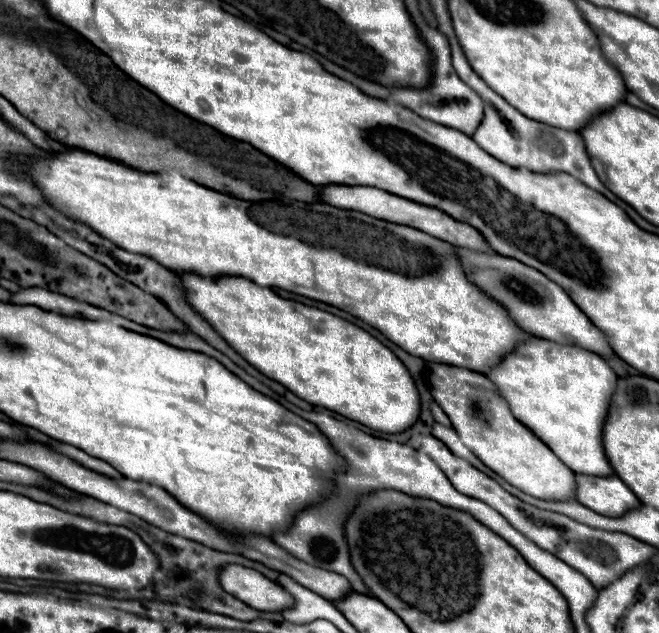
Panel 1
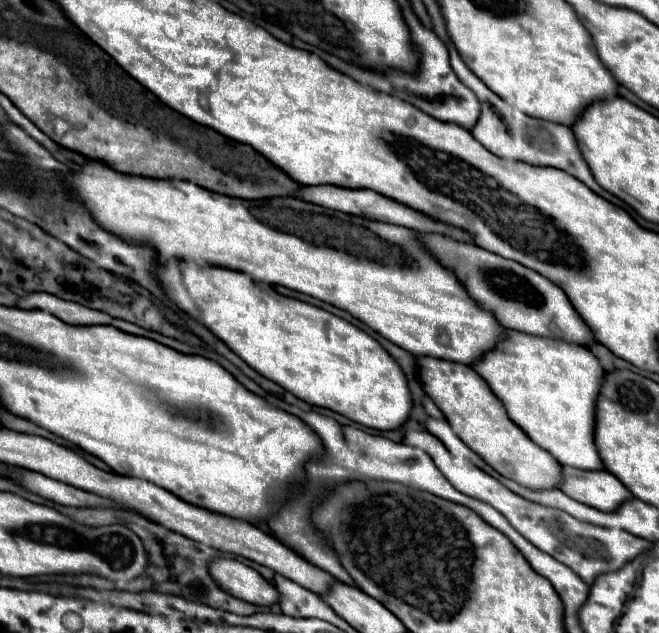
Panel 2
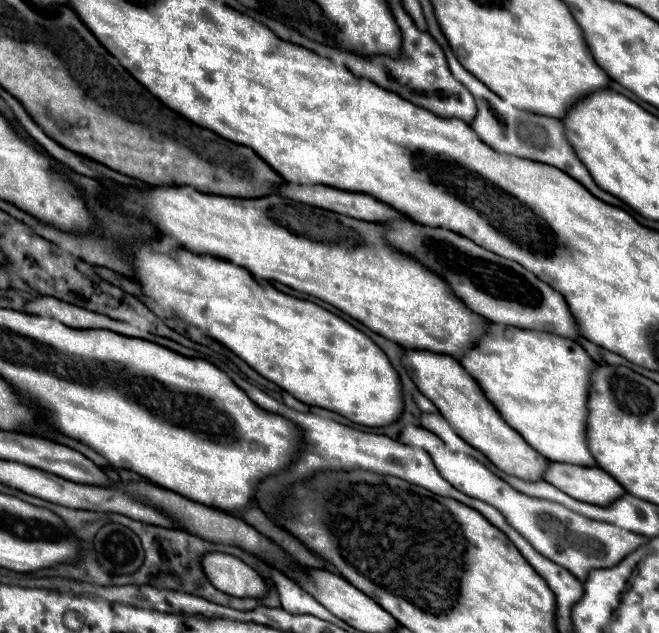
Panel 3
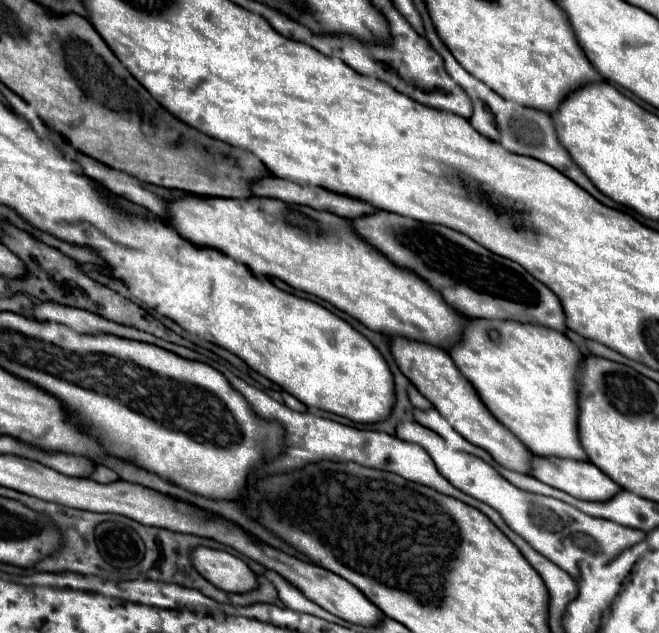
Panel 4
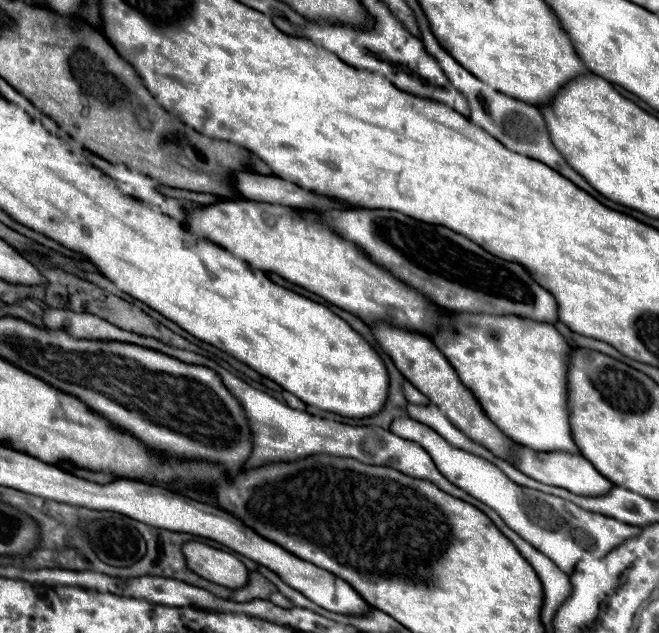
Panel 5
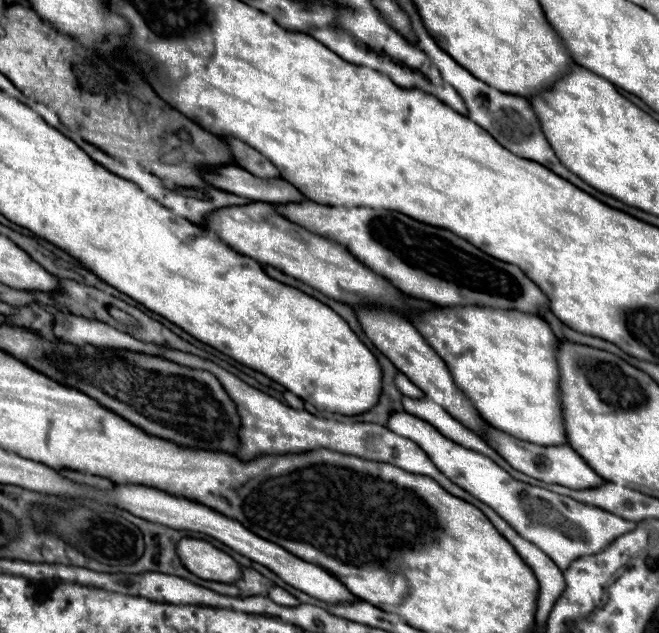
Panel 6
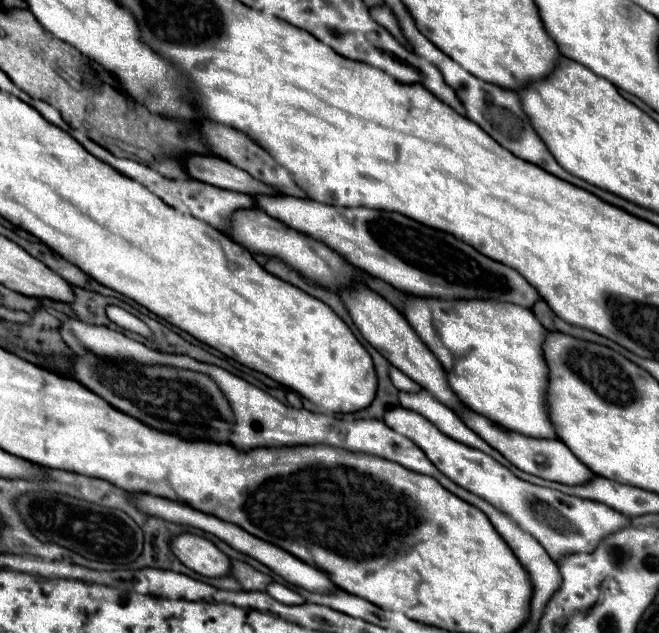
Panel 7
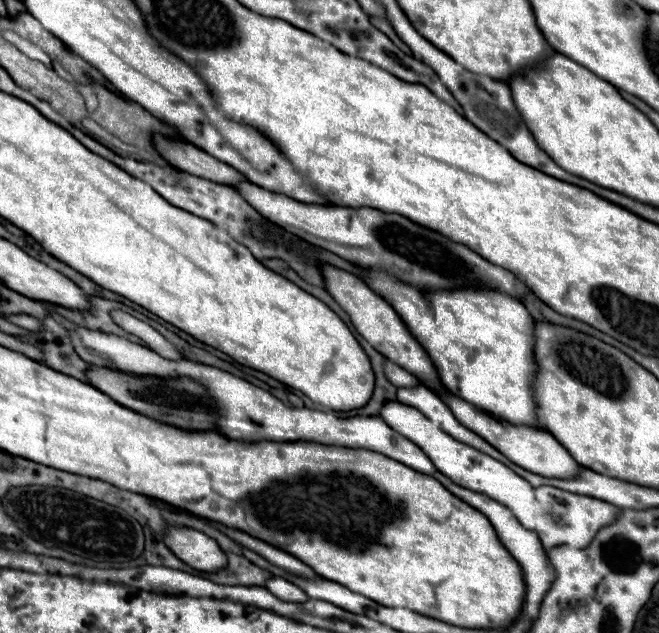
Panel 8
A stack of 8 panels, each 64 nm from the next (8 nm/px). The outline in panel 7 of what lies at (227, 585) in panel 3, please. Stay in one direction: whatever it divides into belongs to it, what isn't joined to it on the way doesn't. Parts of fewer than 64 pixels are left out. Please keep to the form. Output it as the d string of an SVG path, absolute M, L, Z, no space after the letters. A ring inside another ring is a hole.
M178 534L170 540L170 548L184 566L202 576L226 576L230 570L230 558L214 542L198 534Z

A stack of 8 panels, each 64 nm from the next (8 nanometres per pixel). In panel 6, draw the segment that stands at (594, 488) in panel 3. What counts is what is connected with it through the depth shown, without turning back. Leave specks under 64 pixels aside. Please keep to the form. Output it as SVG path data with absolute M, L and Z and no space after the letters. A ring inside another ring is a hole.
M492 426L486 428L484 432L484 440L498 452L502 454L516 470L544 480L544 482L554 482L554 484L564 484L568 488L594 488L596 484L602 484L604 478L600 478L570 446L538 446L538 444L530 444L524 440L518 440L514 436L504 434L502 430L496 430Z

